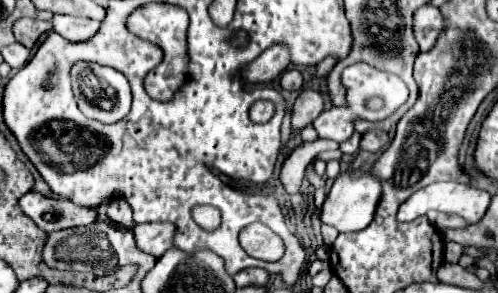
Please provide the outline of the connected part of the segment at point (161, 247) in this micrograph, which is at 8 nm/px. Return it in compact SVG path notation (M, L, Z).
M158 222L158 224L136 224L134 228L136 244L140 250L160 258L166 250L172 248L172 240L168 238L168 222Z

